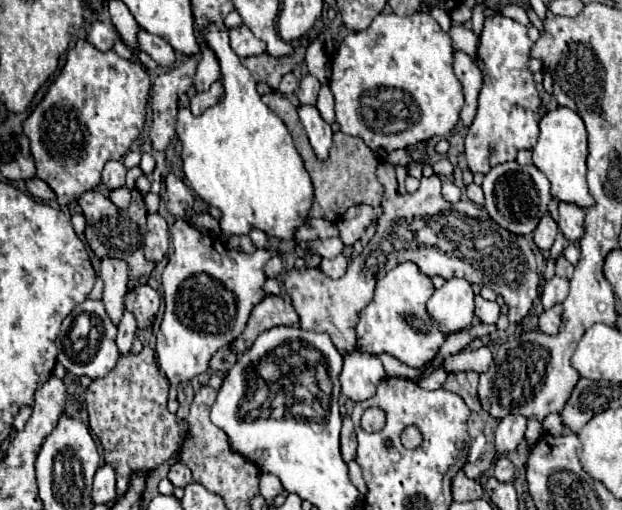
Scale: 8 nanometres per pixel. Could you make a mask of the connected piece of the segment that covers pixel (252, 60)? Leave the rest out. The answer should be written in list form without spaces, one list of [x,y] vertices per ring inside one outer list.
[[[302,40],[300,46],[296,48],[296,52],[288,58],[280,60],[280,58],[268,56],[268,54],[260,54],[260,56],[244,58],[242,62],[250,70],[250,74],[256,82],[266,82],[272,90],[276,90],[278,84],[280,84],[280,78],[294,70],[294,66],[304,58],[304,52],[306,52],[306,44]]]

